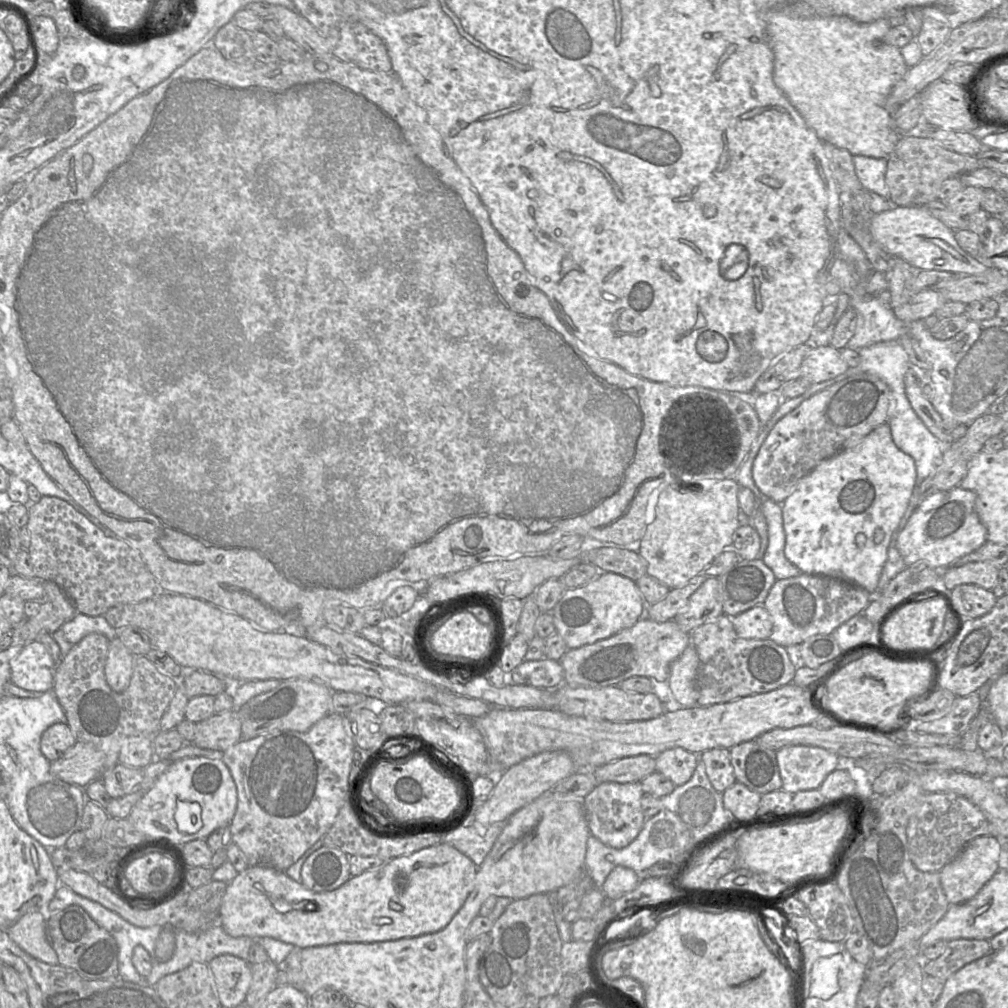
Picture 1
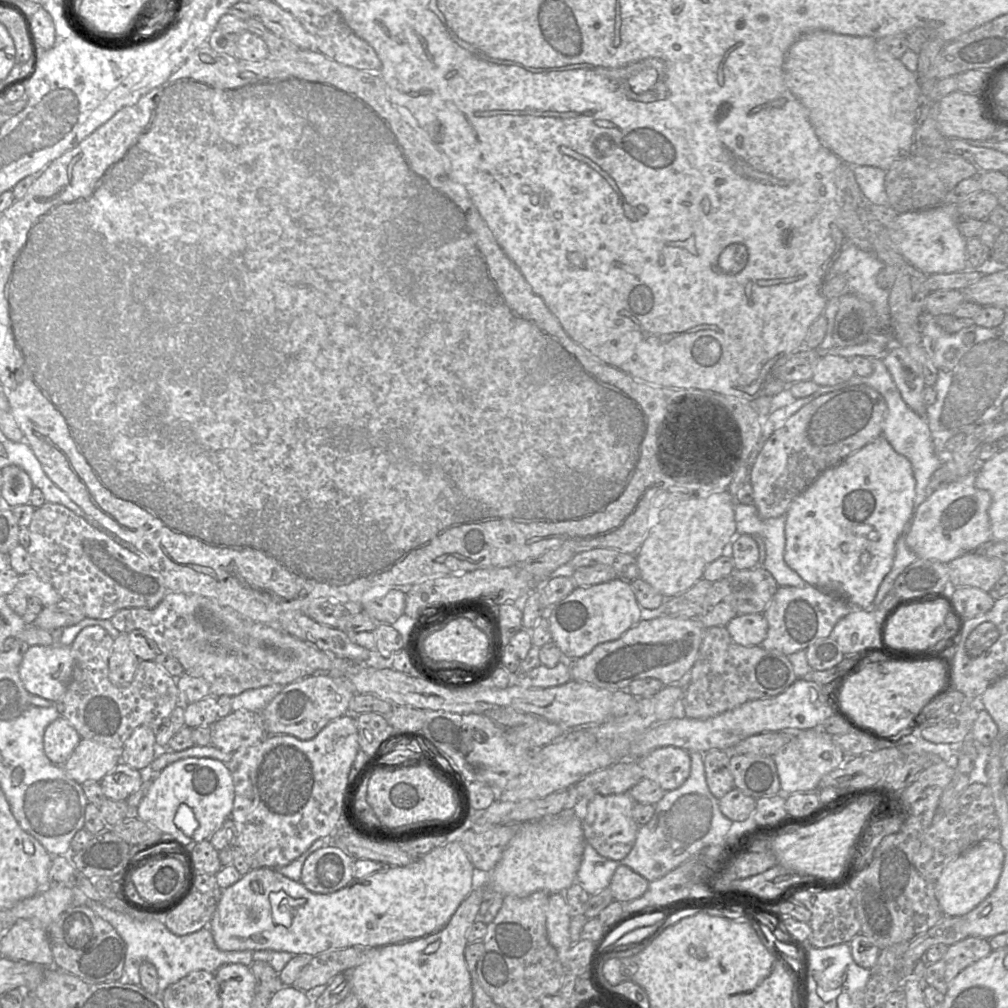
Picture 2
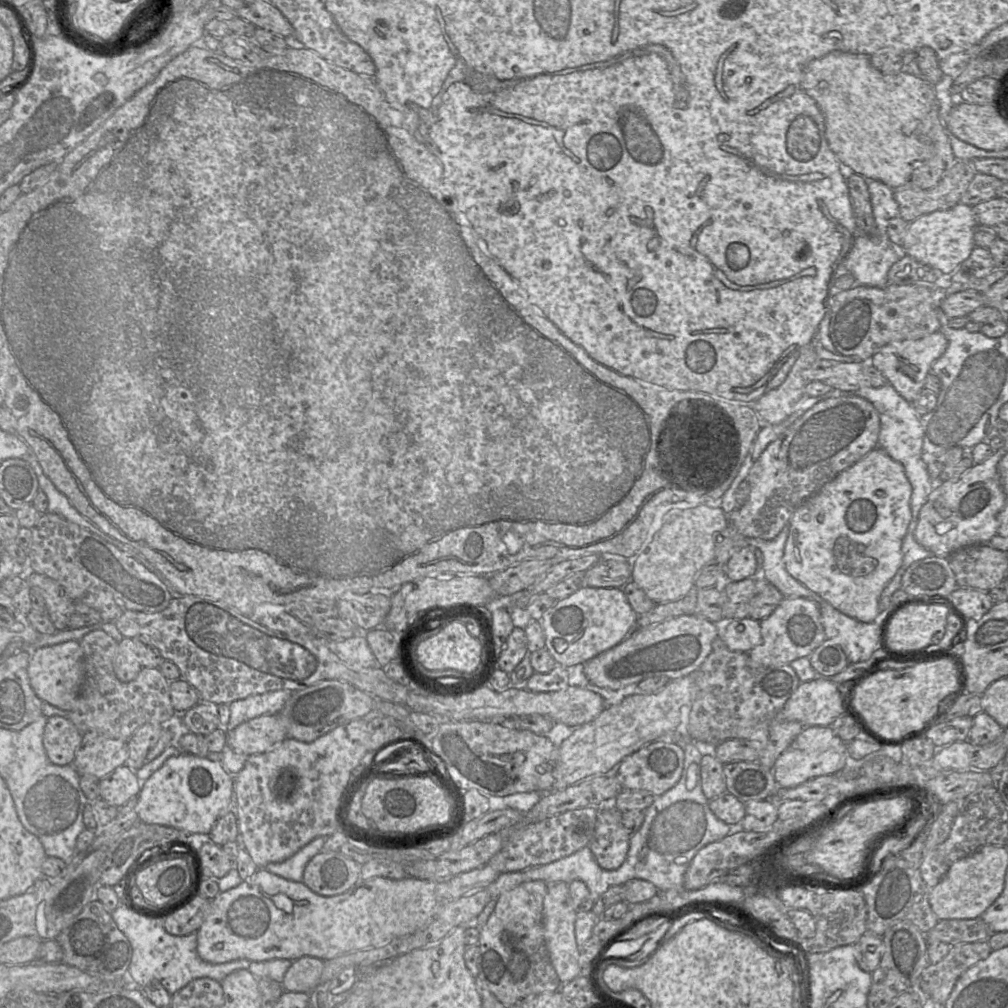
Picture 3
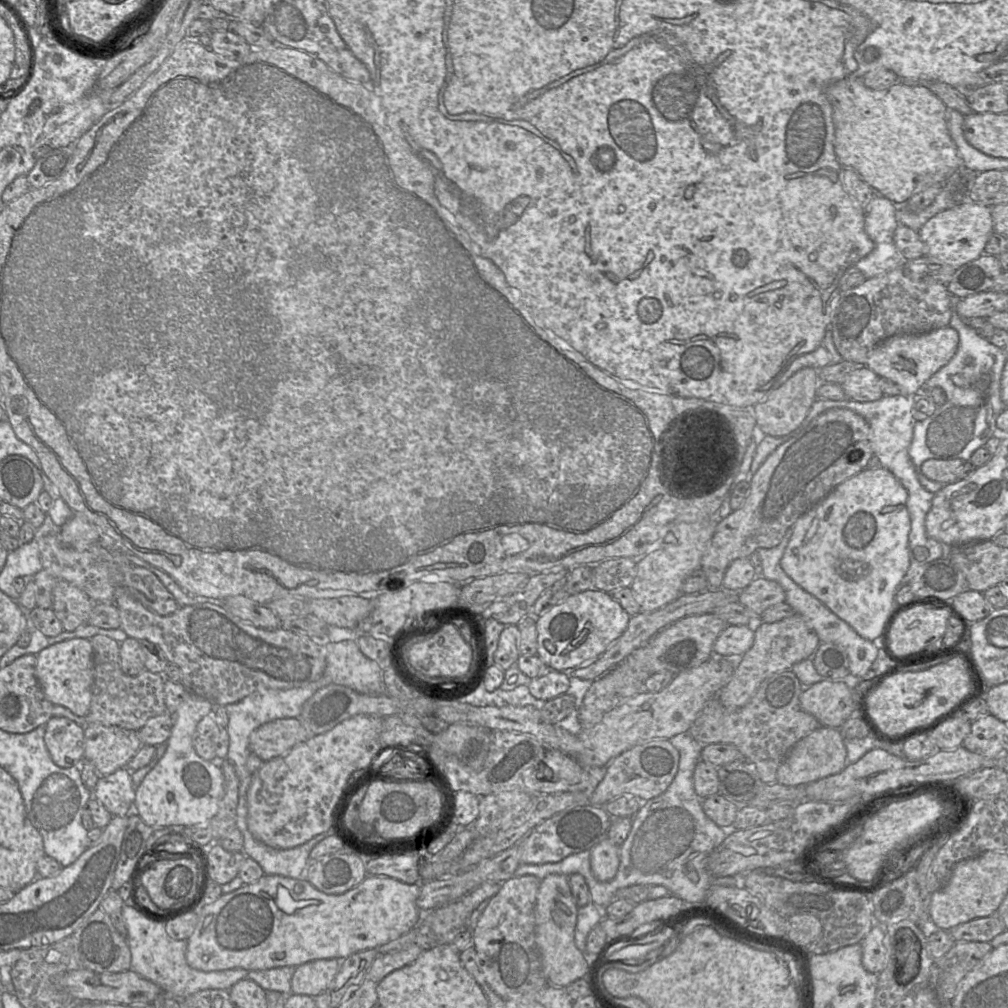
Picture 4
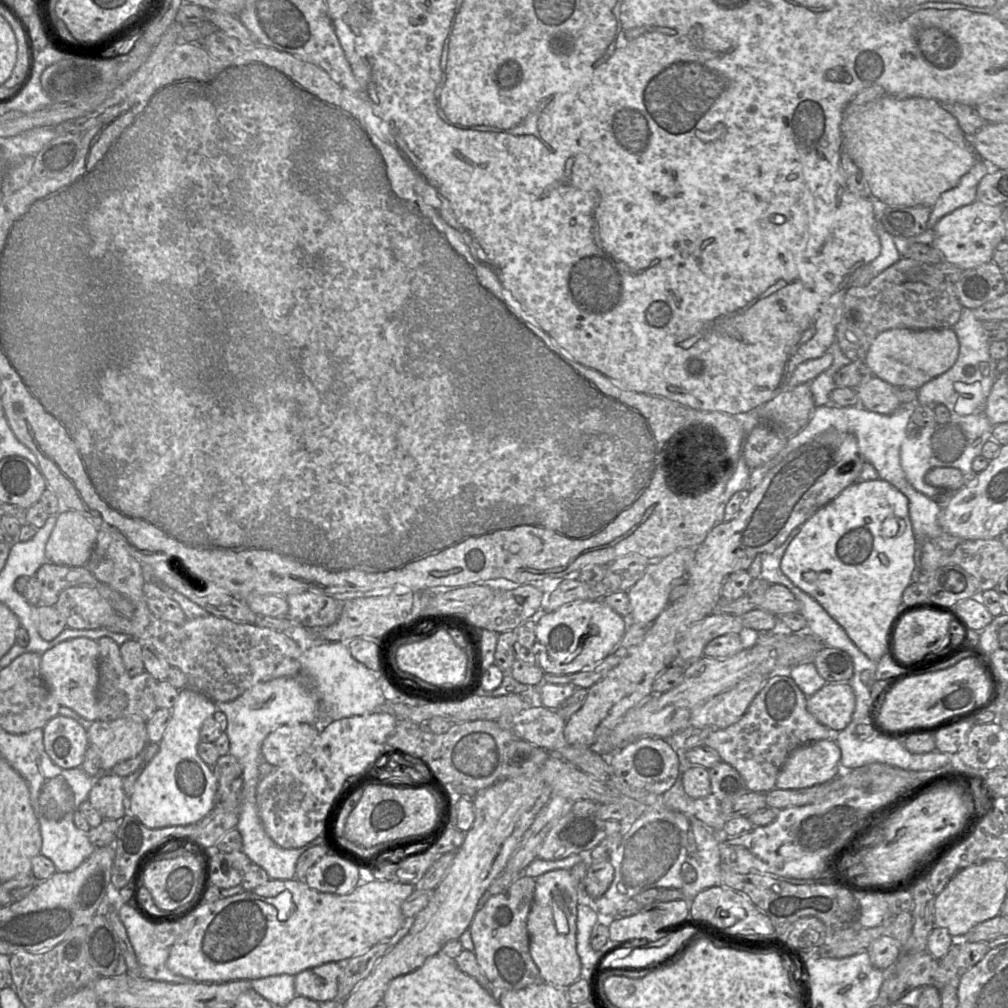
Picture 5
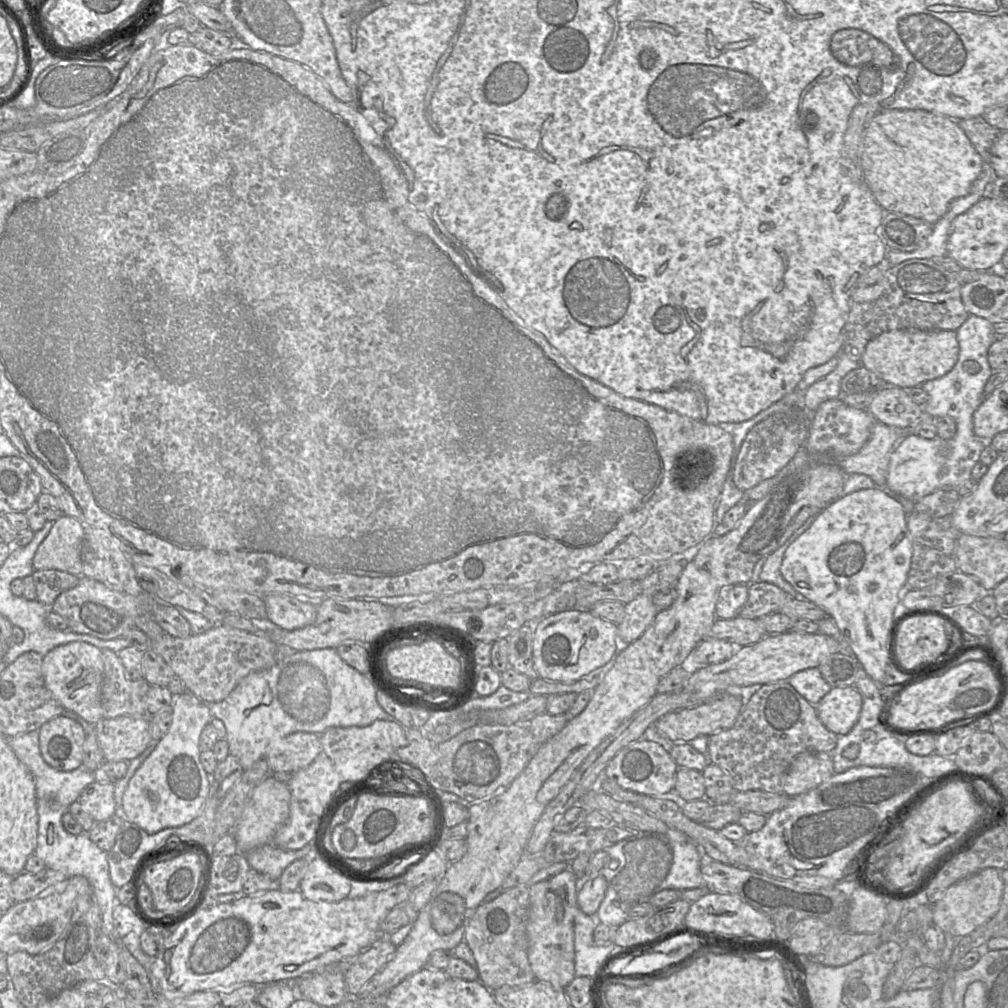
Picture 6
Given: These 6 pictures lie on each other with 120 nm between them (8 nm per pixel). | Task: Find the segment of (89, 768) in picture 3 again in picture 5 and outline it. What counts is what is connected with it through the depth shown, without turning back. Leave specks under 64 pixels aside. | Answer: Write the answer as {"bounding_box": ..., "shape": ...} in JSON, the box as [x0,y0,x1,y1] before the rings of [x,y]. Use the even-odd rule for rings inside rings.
{"bounding_box":[87,719,149,772],"shape":[[[140,719],[96,720],[87,731],[89,745],[101,758],[102,772],[111,772],[117,764],[143,754],[149,743],[146,722]]]}

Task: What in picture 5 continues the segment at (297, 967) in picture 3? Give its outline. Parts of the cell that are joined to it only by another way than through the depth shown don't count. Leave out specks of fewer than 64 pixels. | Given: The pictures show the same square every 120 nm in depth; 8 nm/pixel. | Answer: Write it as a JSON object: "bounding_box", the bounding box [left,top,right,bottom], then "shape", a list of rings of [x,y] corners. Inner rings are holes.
{"bounding_box":[295,962,341,1002],"shape":[[[337,962],[308,968],[295,975],[296,994],[316,1002],[334,1000],[338,993],[340,975],[341,968]]]}

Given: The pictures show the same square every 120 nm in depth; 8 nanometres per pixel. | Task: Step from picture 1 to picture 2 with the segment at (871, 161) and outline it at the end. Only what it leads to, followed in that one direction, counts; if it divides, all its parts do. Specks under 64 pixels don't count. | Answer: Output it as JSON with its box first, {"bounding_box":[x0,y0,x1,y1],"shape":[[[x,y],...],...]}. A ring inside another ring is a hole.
{"bounding_box":[853,166,889,206],"shape":[[[853,166],[853,172],[864,196],[869,204],[889,206],[889,198],[885,191],[885,170],[873,166]]]}

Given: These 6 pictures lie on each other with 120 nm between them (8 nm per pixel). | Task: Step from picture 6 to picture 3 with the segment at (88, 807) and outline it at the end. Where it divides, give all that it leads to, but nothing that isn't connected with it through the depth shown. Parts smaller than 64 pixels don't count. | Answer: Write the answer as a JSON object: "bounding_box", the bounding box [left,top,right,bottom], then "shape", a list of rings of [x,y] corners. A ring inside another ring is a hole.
{"bounding_box":[99,765,141,808],"shape":[[[122,765],[99,780],[99,795],[107,803],[120,808],[138,796],[141,786],[136,772]]]}

